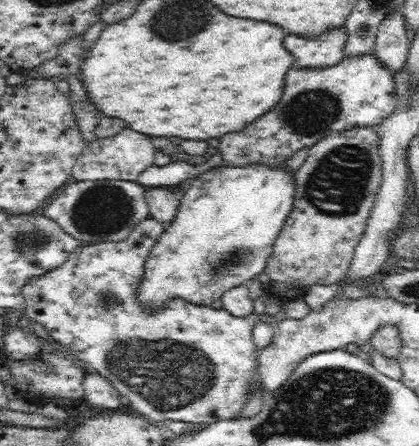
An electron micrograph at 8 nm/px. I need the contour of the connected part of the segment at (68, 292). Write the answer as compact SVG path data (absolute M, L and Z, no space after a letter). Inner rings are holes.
M154 218L145 219L141 221L141 224L137 225L133 232L131 232L125 239L121 241L102 241L96 244L82 244L73 253L69 254L69 257L62 263L57 269L52 269L45 273L45 275L39 277L32 277L21 288L22 296L24 297L24 310L27 317L34 319L36 322L41 323L49 335L63 347L64 351L71 352L76 360L83 361L93 371L101 374L107 378L109 382L117 388L120 395L129 398L130 406L141 413L149 421L183 421L187 423L200 423L200 424L214 424L216 421L233 419L240 415L241 410L249 396L255 391L259 390L261 395L266 396L271 391L266 391L262 387L262 381L258 377L257 363L258 349L252 340L252 331L254 323L260 319L259 314L251 313L251 315L245 315L243 317L235 317L232 313L225 310L225 308L213 308L210 305L195 305L189 303L189 301L177 296L172 297L165 305L164 308L153 310L152 312L145 312L139 298L137 298L137 287L143 279L145 261L153 249L153 245L157 243L160 235L165 231L166 226L155 220Z

